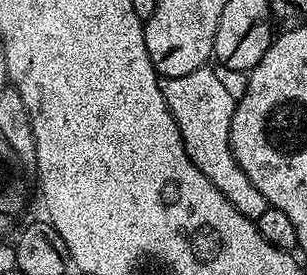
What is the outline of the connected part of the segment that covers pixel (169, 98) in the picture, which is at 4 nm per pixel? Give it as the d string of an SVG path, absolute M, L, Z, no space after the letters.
M210 67L188 71L188 75L165 78L162 81L162 94L168 103L168 111L172 119L176 119L176 127L182 136L186 154L192 159L194 166L214 184L216 191L220 191L224 199L228 199L228 203L232 203L232 207L236 207L236 211L240 211L240 215L244 215L252 222L257 222L258 217L264 215L264 211L268 208L266 200L264 195L260 195L260 191L256 191L256 187L252 187L248 175L244 175L244 171L234 159L234 152L230 149L230 128L236 104L235 94L230 94L229 87L210 70Z

